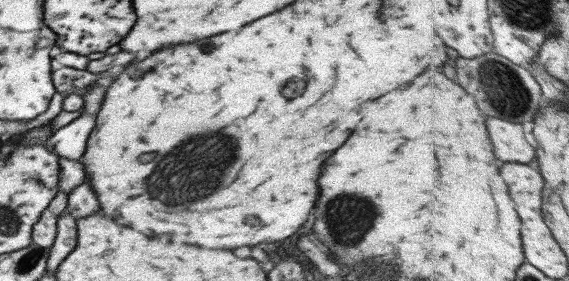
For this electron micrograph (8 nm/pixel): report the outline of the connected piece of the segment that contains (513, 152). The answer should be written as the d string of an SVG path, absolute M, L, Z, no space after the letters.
M491 118L489 128L493 128L493 142L497 144L497 156L501 156L501 160L531 164L538 158L538 148L531 144L523 124Z

